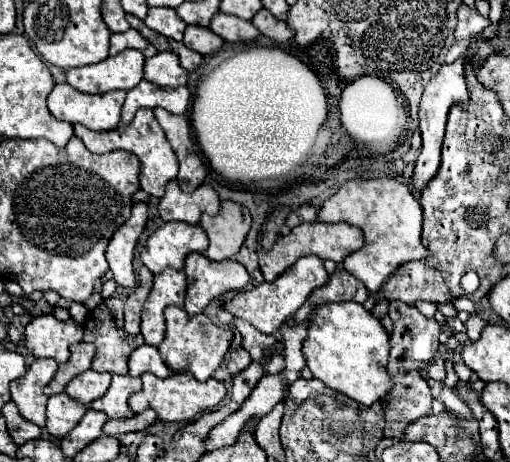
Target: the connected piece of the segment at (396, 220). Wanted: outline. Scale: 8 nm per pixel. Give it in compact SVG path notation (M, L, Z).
M398 178L380 180L348 180L340 190L330 196L320 212L320 222L346 222L358 226L364 232L364 246L358 252L346 256L342 266L356 276L370 292L376 292L400 264L410 260L426 258L426 248L422 246L422 206L414 198L412 190Z

